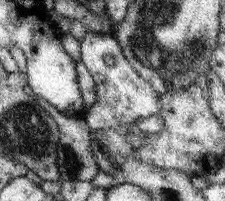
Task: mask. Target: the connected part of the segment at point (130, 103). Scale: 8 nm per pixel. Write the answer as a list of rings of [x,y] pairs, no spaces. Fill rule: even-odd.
[[[87,31],[81,45],[81,57],[96,82],[96,100],[83,113],[83,119],[93,131],[102,128],[116,128],[124,124],[136,124],[140,117],[160,114],[160,99],[156,92],[124,57],[118,40],[111,34]]]

